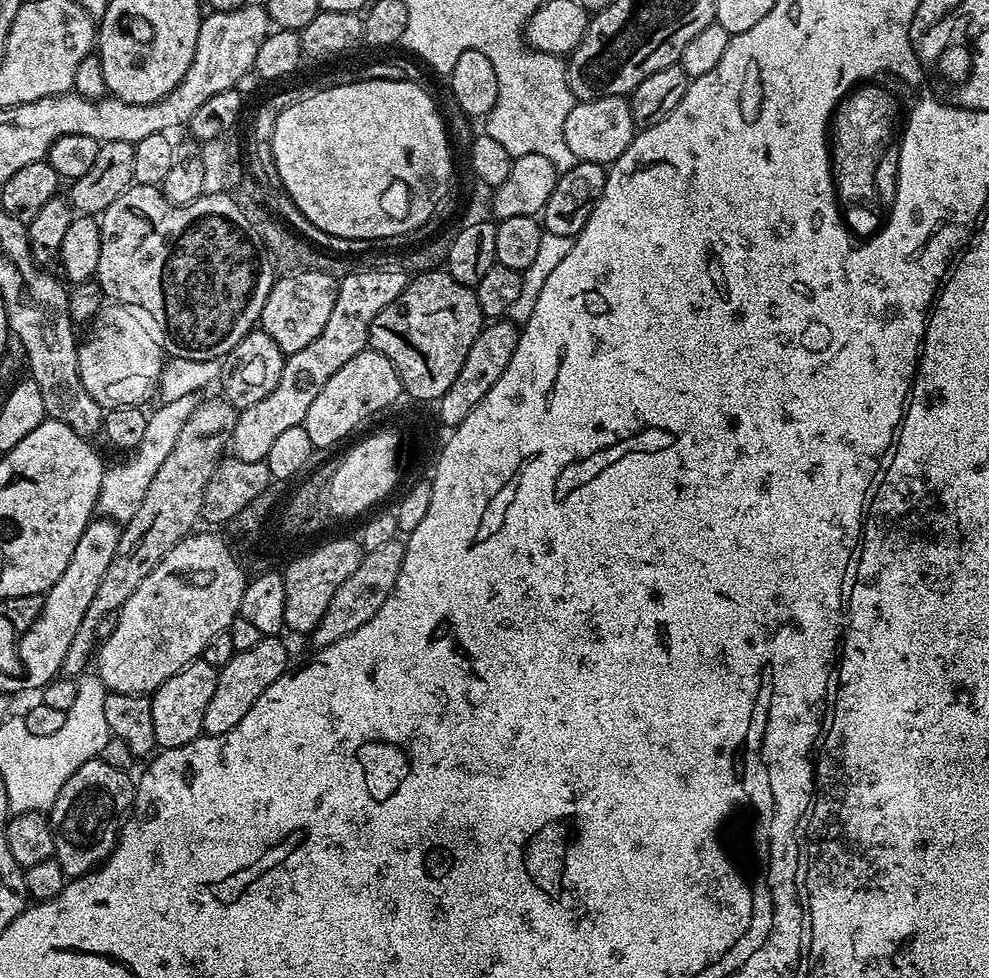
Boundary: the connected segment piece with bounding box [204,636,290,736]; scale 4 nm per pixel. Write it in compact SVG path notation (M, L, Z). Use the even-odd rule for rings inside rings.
M261 636L259 642L250 650L236 652L230 662L218 671L218 686L210 698L210 706L206 706L204 732L210 736L226 734L246 718L250 706L262 698L262 690L270 686L285 672L289 671L288 648L283 644L280 636Z

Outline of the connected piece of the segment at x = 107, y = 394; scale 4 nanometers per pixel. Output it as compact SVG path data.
M108 302L92 317L87 328L88 337L85 340L83 337L78 347L78 370L82 386L86 386L86 394L94 398L97 406L105 408L104 410L140 406L144 400L144 392L155 393L159 389L166 359L164 338L160 334L160 327L150 314L146 314L146 310L136 304Z

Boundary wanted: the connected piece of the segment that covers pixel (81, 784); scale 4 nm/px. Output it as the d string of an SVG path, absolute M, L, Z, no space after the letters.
M97 758L78 766L78 770L66 778L50 809L56 847L54 859L62 866L65 877L75 878L92 872L116 849L120 827L128 819L136 798L136 786L130 777L128 772L106 766L104 760Z

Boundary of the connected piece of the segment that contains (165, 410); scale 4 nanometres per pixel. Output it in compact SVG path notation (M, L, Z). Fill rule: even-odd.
M186 394L182 398L163 401L152 412L148 425L143 425L142 435L138 440L138 447L135 449L133 458L129 464L116 464L105 467L104 477L100 493L96 499L96 506L99 515L104 518L111 518L116 522L126 522L138 514L138 506L142 506L142 498L146 498L146 490L150 490L150 482L154 482L154 474L158 474L162 462L166 462L170 450L174 450L174 442L178 442L178 433L182 426L186 426L186 418L194 414L198 403L197 394Z

